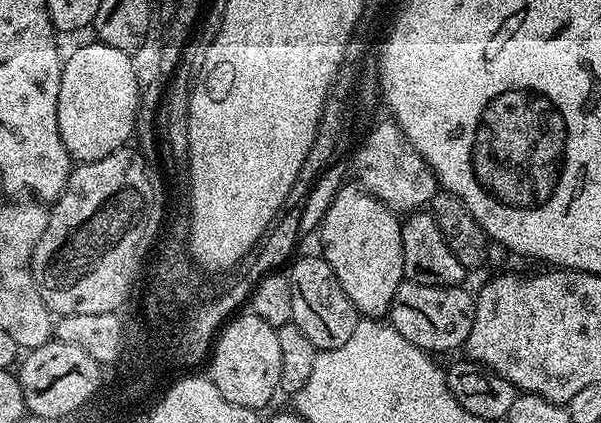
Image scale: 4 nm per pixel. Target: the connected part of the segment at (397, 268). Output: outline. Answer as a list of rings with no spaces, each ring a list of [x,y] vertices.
[[[343,184],[336,192],[335,199],[323,216],[322,225],[317,230],[317,237],[323,241],[321,256],[333,268],[345,296],[353,300],[356,310],[367,320],[379,320],[390,311],[391,301],[397,288],[405,281],[403,276],[403,241],[400,215],[390,210],[384,202],[377,200],[358,184]]]

